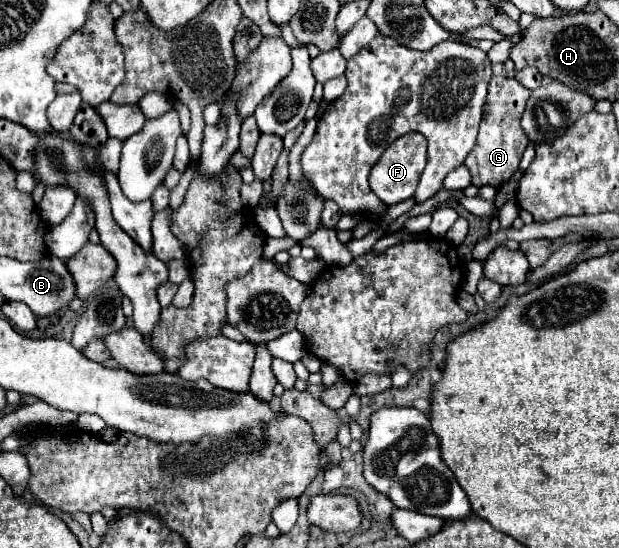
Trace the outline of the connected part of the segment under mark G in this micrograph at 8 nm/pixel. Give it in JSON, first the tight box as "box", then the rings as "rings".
{"box":[463,77,531,189],"rings":[[[491,77],[477,145],[465,157],[465,163],[463,163],[469,169],[475,187],[491,185],[497,189],[499,185],[509,181],[509,177],[519,169],[521,155],[529,143],[525,131],[521,131],[521,115],[525,111],[525,103],[529,101],[529,95],[531,95],[531,91],[527,87],[521,87],[521,83],[517,83],[517,79]]]}

